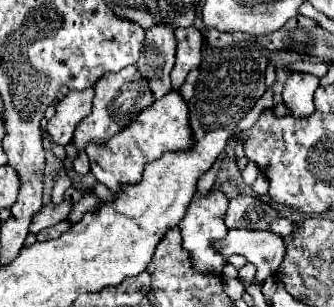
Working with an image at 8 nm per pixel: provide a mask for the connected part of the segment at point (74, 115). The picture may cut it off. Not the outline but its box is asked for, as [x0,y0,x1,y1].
[44,87,92,147]

